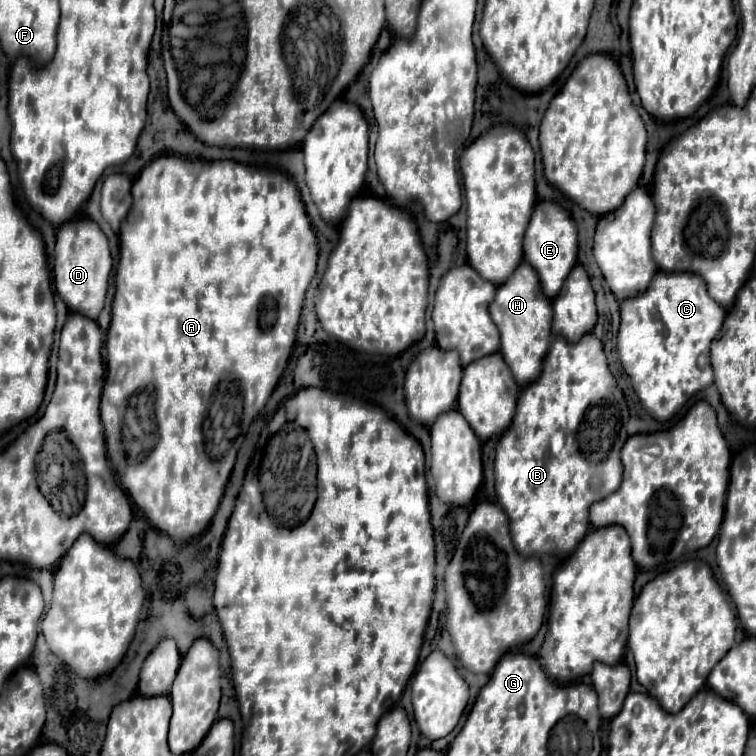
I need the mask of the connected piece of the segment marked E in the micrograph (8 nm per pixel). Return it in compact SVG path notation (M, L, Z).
M539 202L529 222L529 230L525 232L523 250L525 250L523 260L529 266L533 266L533 270L537 270L545 296L553 300L577 262L577 228L573 218L555 202Z

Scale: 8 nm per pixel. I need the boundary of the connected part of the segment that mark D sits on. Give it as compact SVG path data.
M79 218L59 228L53 258L53 280L57 294L71 312L83 314L95 322L99 320L99 314L105 306L111 268L113 260L107 238L95 222L91 222L89 218Z

